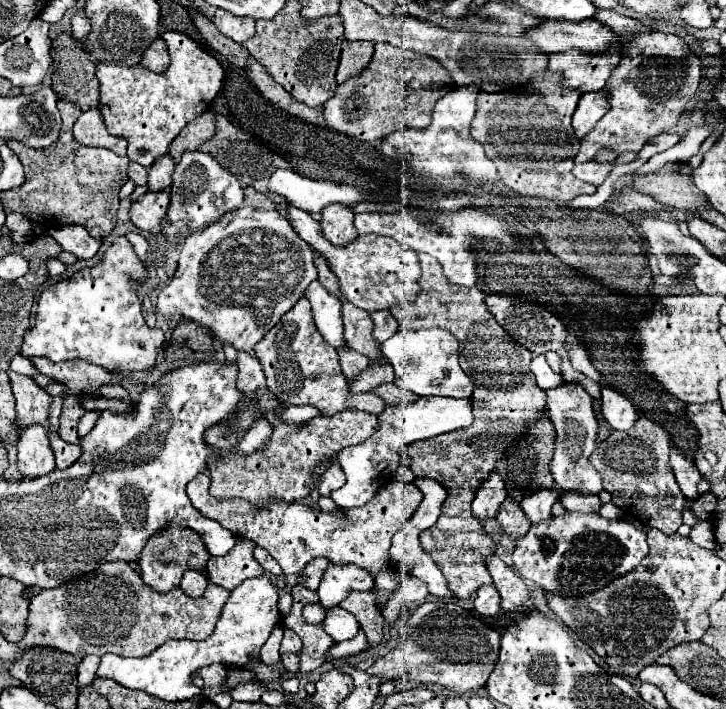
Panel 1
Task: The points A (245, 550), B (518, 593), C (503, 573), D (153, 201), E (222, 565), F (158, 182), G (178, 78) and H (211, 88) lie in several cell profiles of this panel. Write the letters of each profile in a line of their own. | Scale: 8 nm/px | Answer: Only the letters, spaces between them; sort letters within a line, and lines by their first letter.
A E
B C
D
F
G H

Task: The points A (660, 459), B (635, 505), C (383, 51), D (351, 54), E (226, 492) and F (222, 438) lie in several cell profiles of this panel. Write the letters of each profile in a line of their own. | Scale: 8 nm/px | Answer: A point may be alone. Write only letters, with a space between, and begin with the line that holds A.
A B
C
D
E F

